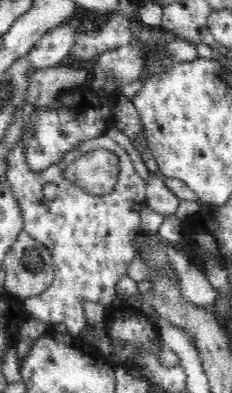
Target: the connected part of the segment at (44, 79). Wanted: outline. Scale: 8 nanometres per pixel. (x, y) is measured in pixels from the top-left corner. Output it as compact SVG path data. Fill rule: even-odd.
M65 62L45 69L33 70L28 77L29 87L22 105L31 103L38 107L52 107L56 97L63 90L84 85L86 75L87 69L73 68Z

